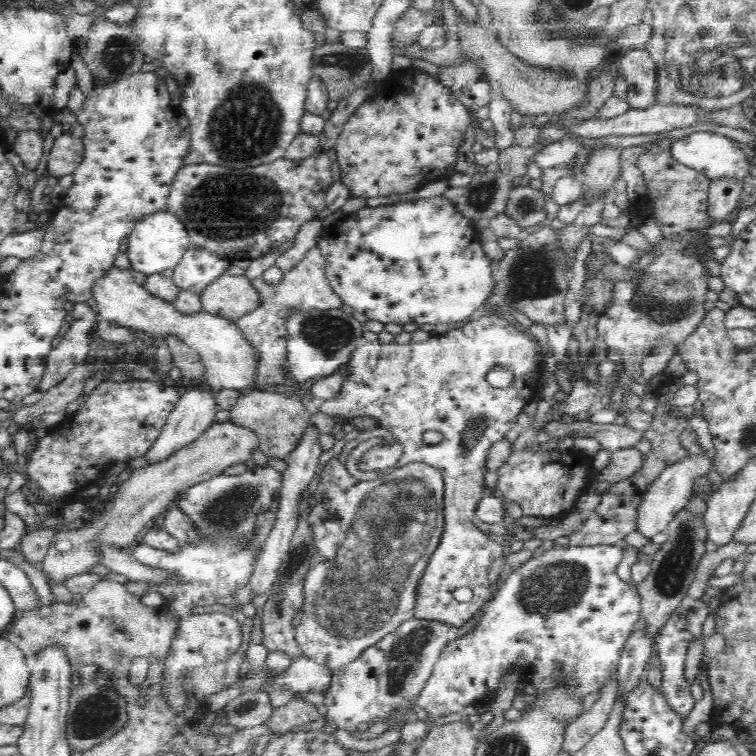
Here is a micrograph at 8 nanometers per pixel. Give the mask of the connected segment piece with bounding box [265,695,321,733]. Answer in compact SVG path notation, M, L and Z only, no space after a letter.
M297 695L284 706L275 708L272 717L268 718L265 724L272 729L272 732L288 733L309 722L314 722L320 716L315 704L303 700Z

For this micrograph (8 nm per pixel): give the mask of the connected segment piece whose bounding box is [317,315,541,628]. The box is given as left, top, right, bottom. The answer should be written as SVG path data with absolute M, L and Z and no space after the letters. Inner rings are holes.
M484 315L480 316L475 321L470 321L466 323L461 328L453 328L442 335L432 335L428 338L428 340L424 340L423 342L412 342L410 341L407 344L398 344L395 341L392 342L362 342L362 344L358 345L349 356L349 359L341 366L339 369L340 377L341 377L341 387L337 392L336 396L333 396L331 399L317 401L319 405L319 411L327 414L328 416L340 416L343 418L356 417L356 416L368 416L368 418L372 418L374 422L378 423L378 427L381 432L390 432L401 444L403 448L403 454L398 460L398 462L394 466L390 466L390 468L385 470L378 470L378 472L361 472L358 470L357 463L360 458L364 455L364 453L369 450L370 452L377 452L377 447L382 443L380 438L363 440L360 444L356 445L348 456L346 460L346 471L350 475L352 475L356 480L360 481L374 481L376 478L383 477L390 472L400 468L406 467L411 463L424 462L426 464L432 464L436 466L442 473L444 473L444 483L445 483L445 506L444 506L444 518L446 519L446 528L444 530L443 539L440 542L440 546L436 548L436 552L432 553L432 559L430 565L428 566L427 572L422 575L420 578L420 586L418 587L418 600L416 600L415 612L414 615L417 617L426 617L428 619L442 619L448 621L448 623L452 623L454 628L464 624L480 607L483 606L483 602L490 598L491 596L491 586L492 580L488 578L490 576L490 566L492 566L493 561L502 555L503 545L499 545L496 541L489 539L485 536L485 533L478 530L472 520L474 519L473 510L478 504L478 500L484 496L485 490L483 488L484 483L484 473L486 470L486 452L488 452L488 448L490 448L490 444L494 444L496 440L504 439L505 433L517 426L517 415L523 408L523 406L532 400L532 396L535 393L536 384L538 384L538 374L541 368L541 364L535 357L535 344L530 341L530 339L522 332L519 331L515 325L512 323L510 317L506 317L505 315ZM495 366L508 366L510 370L512 370L512 374L514 375L514 380L510 386L506 388L494 388L488 384L488 381L485 379L486 374L492 370ZM425 432L438 432L440 434L440 442L426 442L424 440ZM458 588L470 588L472 590L472 598L467 602L459 602L454 598L454 592L458 590Z

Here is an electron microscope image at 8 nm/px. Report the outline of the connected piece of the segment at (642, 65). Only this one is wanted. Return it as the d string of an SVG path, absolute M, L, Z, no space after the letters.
M641 48L623 51L622 74L629 87L627 102L632 109L648 109L658 104L659 65L649 52Z

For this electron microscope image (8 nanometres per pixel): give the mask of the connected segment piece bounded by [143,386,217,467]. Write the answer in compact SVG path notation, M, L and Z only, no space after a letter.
M205 387L187 388L167 416L160 434L156 436L156 440L152 442L152 445L143 456L144 462L148 464L148 467L162 464L162 462L172 459L172 456L175 456L178 450L185 448L190 442L196 440L200 434L203 434L215 422L214 416L217 406L215 398L216 396L211 396L211 392Z

